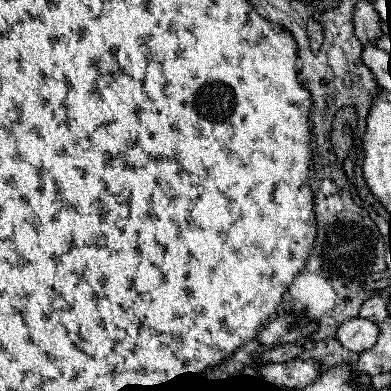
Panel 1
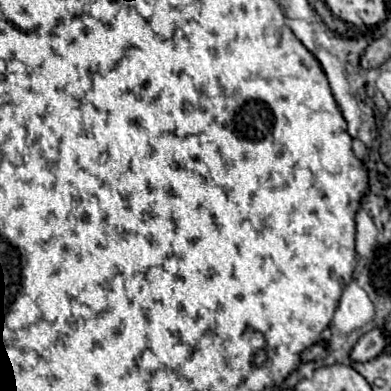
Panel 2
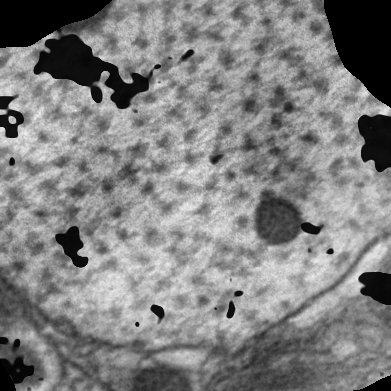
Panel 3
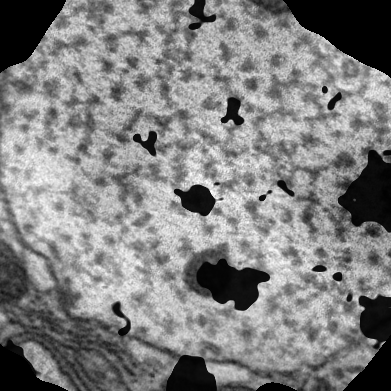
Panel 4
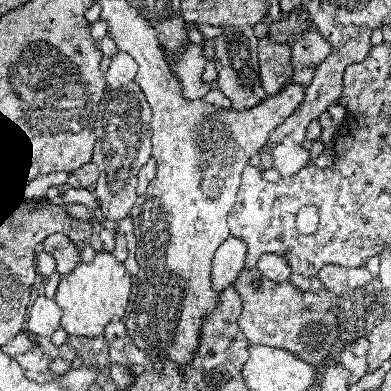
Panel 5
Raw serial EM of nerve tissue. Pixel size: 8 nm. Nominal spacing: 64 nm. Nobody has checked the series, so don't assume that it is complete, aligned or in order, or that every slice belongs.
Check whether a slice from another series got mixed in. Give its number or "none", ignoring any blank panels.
5

